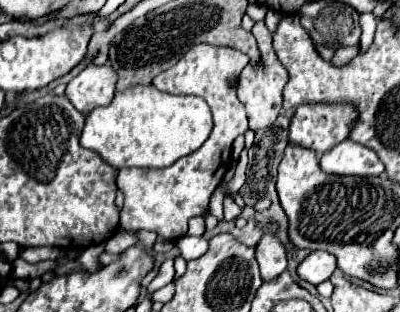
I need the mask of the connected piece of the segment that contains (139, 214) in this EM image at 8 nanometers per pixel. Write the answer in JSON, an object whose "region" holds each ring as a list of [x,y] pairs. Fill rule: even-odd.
{"region":[[[200,43],[192,47],[174,67],[162,71],[154,79],[154,87],[172,95],[200,95],[206,99],[214,117],[214,131],[206,139],[206,143],[190,153],[188,157],[178,159],[174,165],[166,169],[138,169],[124,167],[118,171],[118,189],[124,193],[124,207],[120,215],[120,227],[124,229],[146,229],[162,235],[164,239],[184,237],[188,231],[188,219],[202,215],[208,207],[210,195],[220,185],[226,169],[230,167],[230,149],[238,135],[248,131],[248,119],[244,105],[236,97],[236,89],[232,77],[236,77],[250,59],[230,47],[212,47]],[[186,217],[186,223],[182,223]]]}

